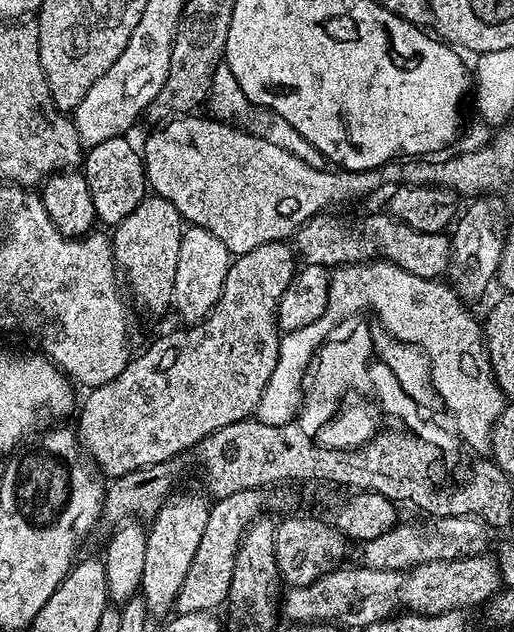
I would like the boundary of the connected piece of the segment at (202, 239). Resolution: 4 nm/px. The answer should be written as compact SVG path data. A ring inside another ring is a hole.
M188 225L183 232L181 240L181 253L177 255L177 280L173 284L174 313L188 318L188 323L194 324L210 314L212 308L219 303L221 288L225 284L225 276L229 272L233 255L213 232L200 226Z

